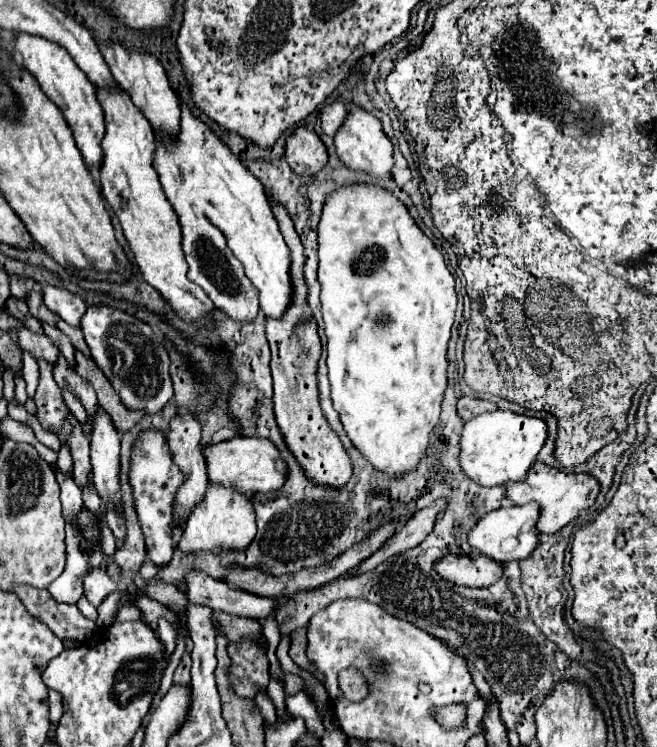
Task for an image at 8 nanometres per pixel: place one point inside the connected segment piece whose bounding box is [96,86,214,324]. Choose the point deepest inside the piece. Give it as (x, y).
(130, 184)

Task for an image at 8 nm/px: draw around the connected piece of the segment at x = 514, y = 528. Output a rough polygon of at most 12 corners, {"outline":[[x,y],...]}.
{"outline":[[538,502],[492,510],[468,542],[502,564],[538,546]]}

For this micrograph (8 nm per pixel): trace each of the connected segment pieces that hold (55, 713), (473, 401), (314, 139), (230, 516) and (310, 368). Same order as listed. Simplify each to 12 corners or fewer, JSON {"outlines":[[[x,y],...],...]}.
{"outlines":[[[50,692],[50,718],[58,722],[62,716],[60,694]],[[464,396],[458,414],[464,422],[476,414],[498,410],[494,402]],[[298,126],[286,140],[286,162],[312,176],[328,162],[318,134]],[[208,482],[178,546],[244,550],[256,536],[252,498]],[[270,198],[292,250],[292,308],[266,318],[274,412],[314,484],[342,488],[352,462],[322,414],[322,344],[306,300],[302,242]]]}

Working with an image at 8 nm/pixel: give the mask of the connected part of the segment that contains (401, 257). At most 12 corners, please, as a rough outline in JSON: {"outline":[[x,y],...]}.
{"outline":[[408,208],[318,222],[332,402],[388,476],[446,390],[454,278]]}

